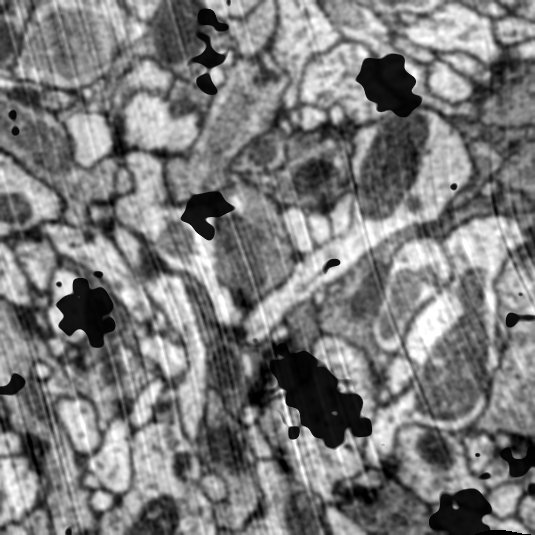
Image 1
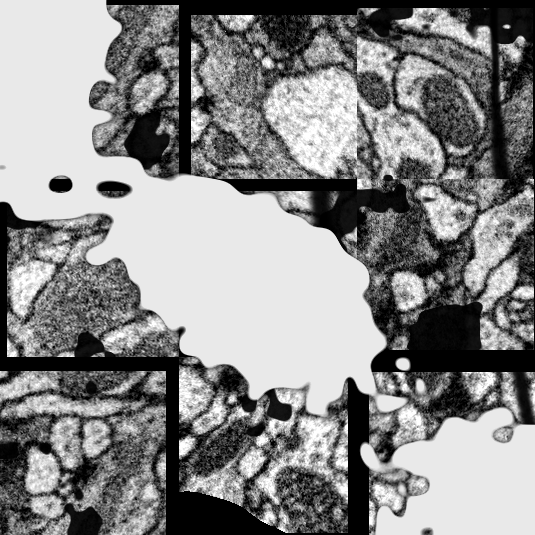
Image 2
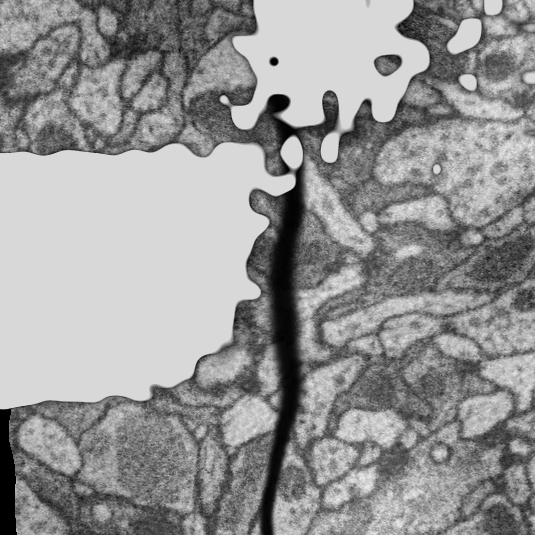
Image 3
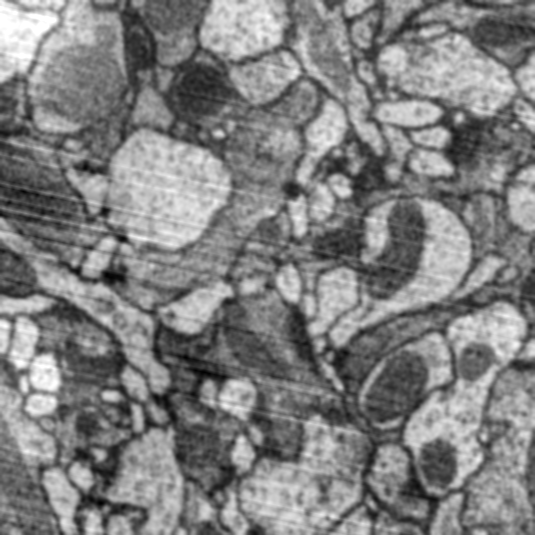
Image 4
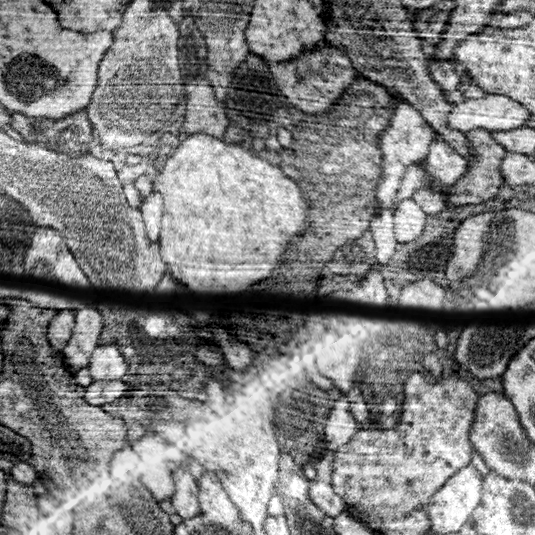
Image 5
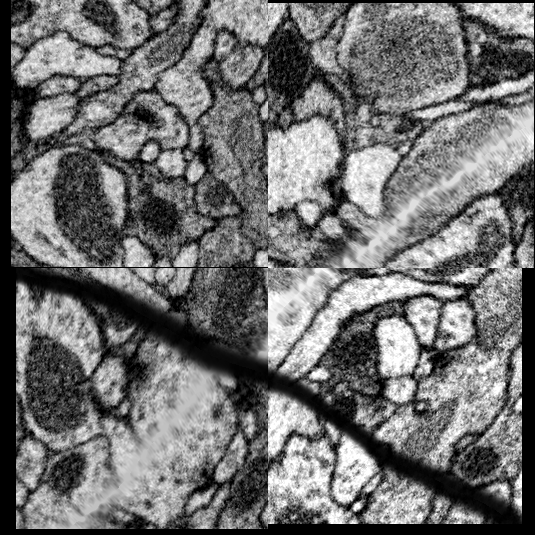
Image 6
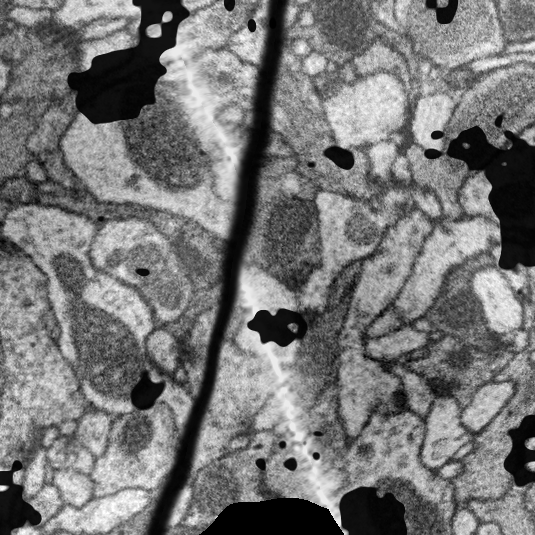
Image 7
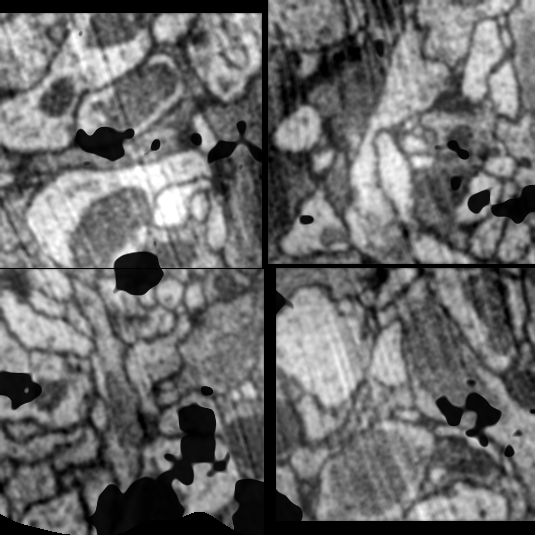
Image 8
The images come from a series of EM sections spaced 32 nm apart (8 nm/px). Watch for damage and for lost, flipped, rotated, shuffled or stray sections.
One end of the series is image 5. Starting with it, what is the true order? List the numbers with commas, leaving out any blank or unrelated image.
5, 4, 2, 8, 6, 7, 1, 3

